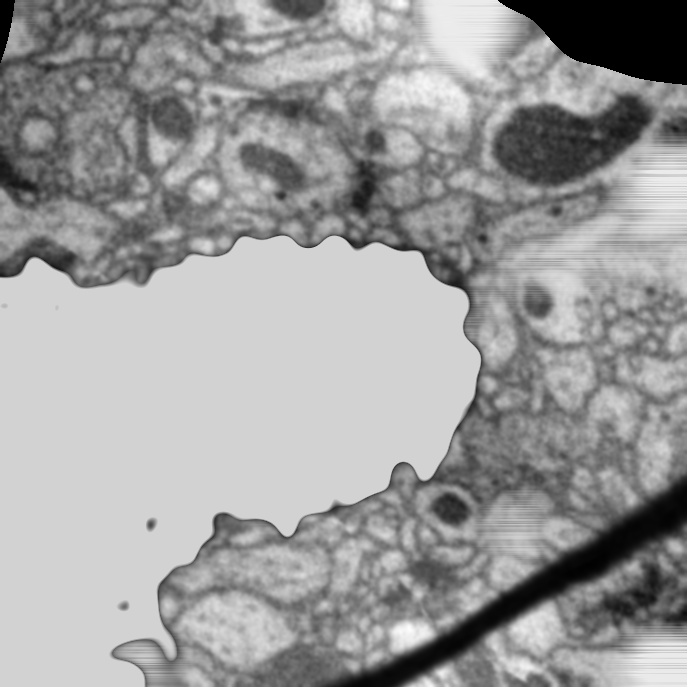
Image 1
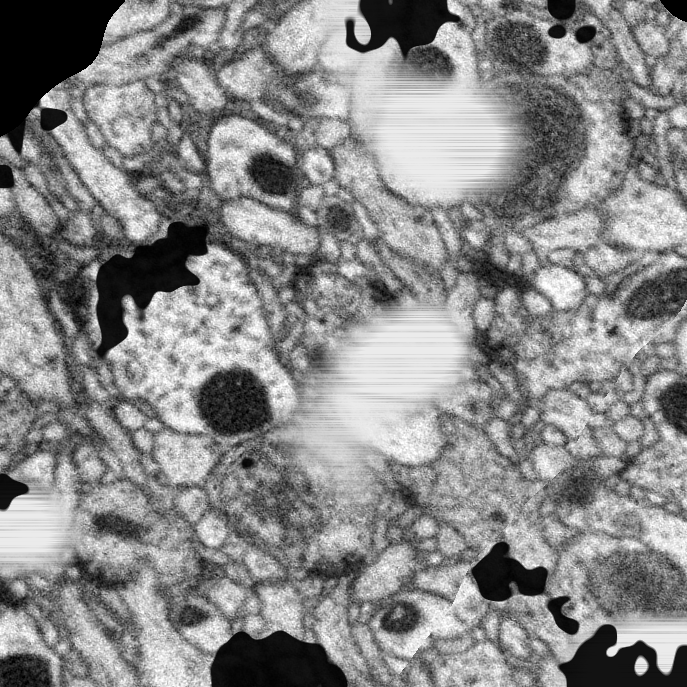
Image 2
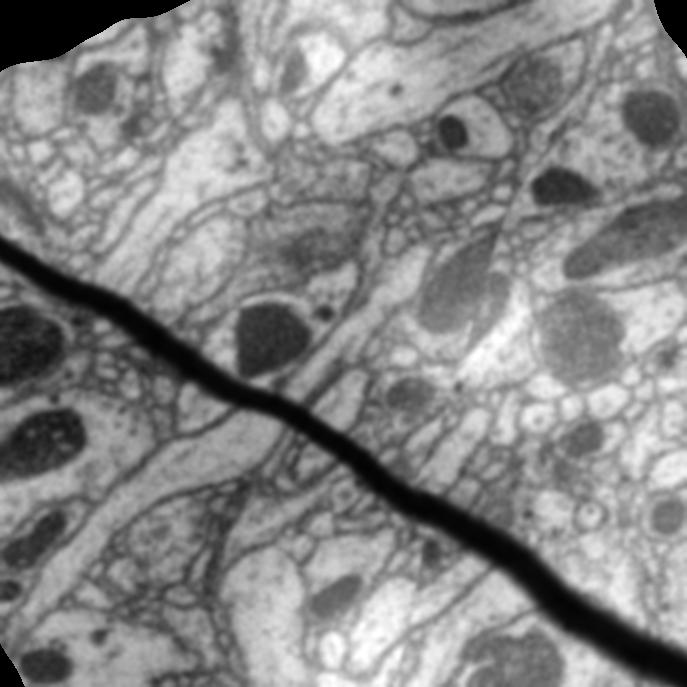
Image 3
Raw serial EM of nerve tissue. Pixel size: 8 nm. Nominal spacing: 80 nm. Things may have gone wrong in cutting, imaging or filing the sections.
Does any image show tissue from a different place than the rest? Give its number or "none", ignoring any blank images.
none

